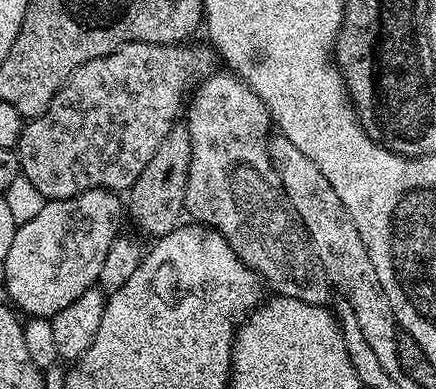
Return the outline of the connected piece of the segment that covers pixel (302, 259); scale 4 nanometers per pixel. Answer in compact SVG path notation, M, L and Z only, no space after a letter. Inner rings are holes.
M229 71L221 72L214 72L212 77L206 77L196 86L187 105L189 121L186 120L184 126L189 133L189 170L185 187L185 213L193 216L190 218L196 224L205 225L223 235L239 260L248 269L255 270L262 282L268 288L269 285L273 288L274 294L299 299L303 303L328 306L331 286L321 262L315 259L309 234L301 228L301 222L289 206L280 177L269 158L271 118L267 107L240 77Z

